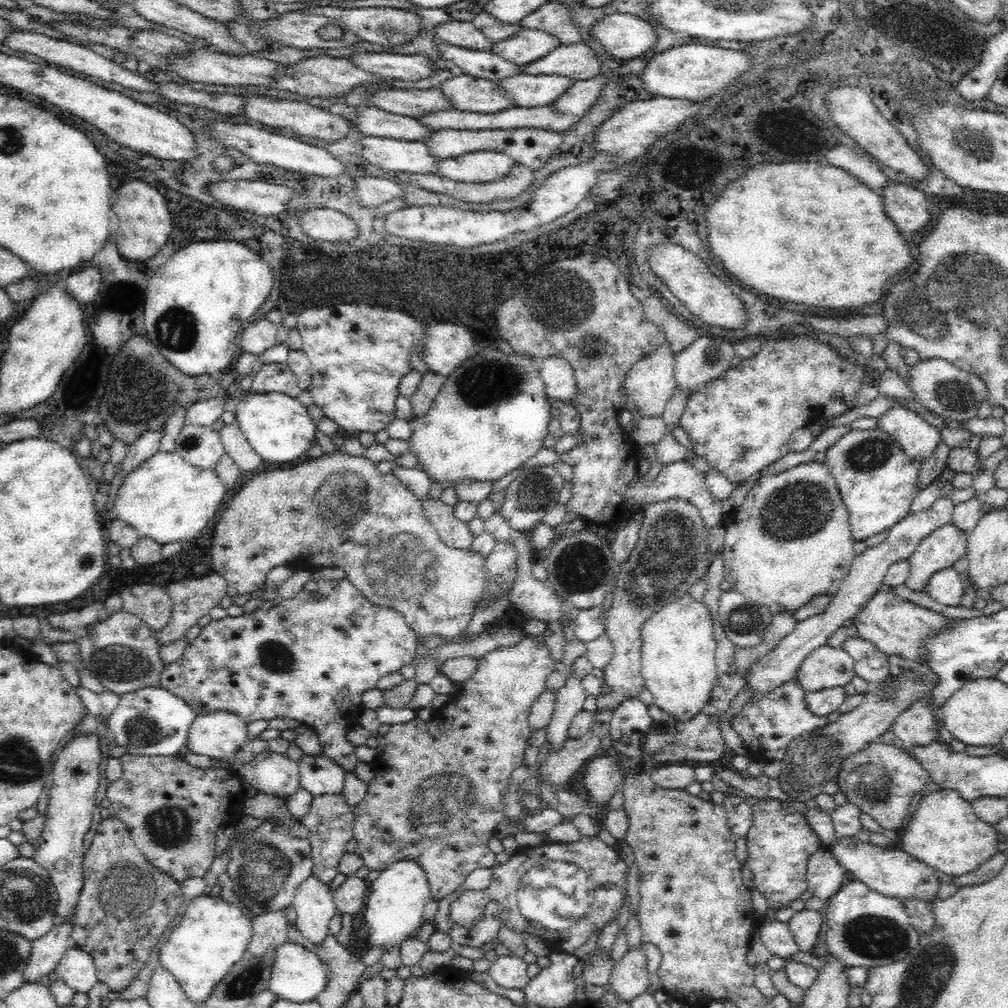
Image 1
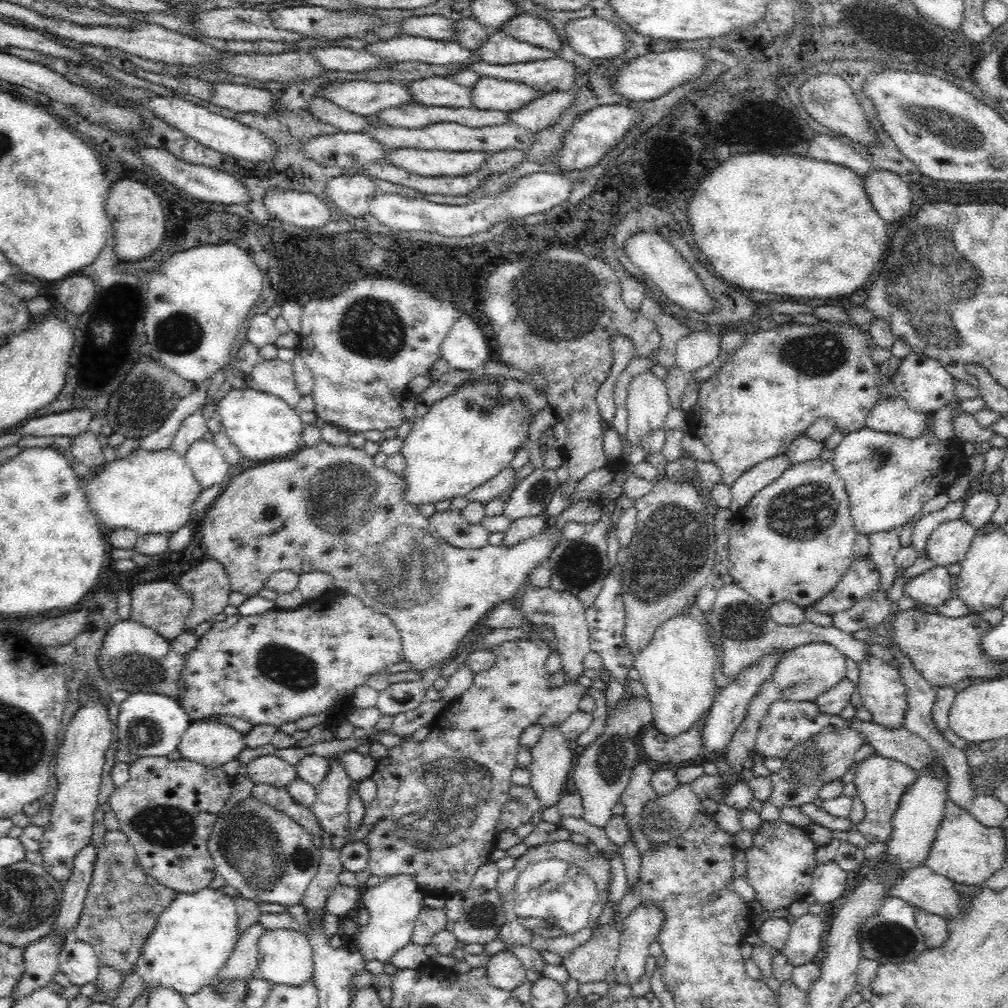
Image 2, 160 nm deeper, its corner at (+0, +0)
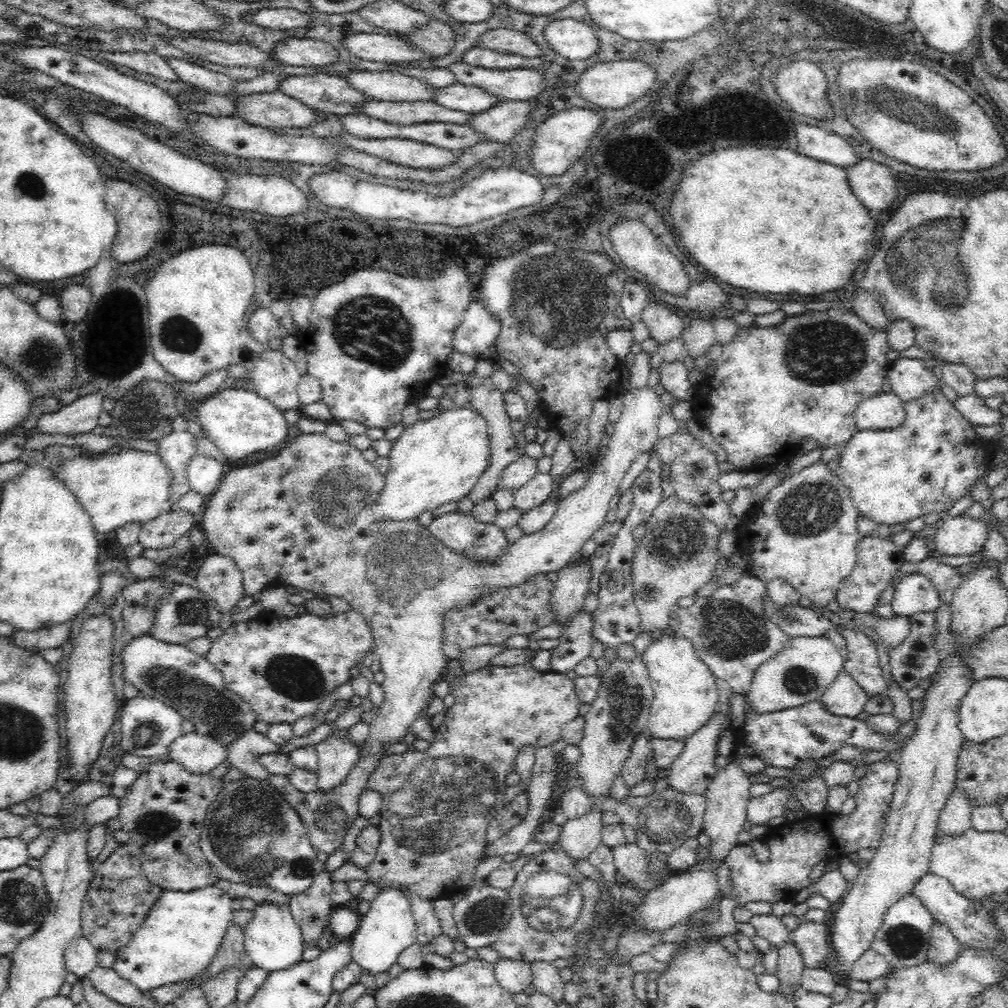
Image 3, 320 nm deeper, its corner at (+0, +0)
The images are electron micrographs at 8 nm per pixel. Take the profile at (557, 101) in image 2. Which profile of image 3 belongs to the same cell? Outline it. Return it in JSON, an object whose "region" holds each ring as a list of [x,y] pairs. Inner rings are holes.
{"region":[[[500,101],[498,104],[484,110],[471,113],[472,119],[462,126],[468,126],[481,135],[484,142],[508,143],[529,120],[532,107],[528,101]]]}

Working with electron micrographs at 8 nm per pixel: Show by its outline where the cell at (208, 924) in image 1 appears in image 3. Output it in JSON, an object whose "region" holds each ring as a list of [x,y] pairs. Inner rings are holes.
{"region":[[[216,884],[190,892],[163,891],[154,906],[148,910],[148,915],[140,924],[140,928],[132,934],[132,940],[126,944],[125,948],[114,953],[114,964],[110,968],[141,991],[151,991],[199,976],[210,964],[212,956],[215,956],[230,924],[230,916],[233,912],[231,902],[232,899],[216,887]]]}

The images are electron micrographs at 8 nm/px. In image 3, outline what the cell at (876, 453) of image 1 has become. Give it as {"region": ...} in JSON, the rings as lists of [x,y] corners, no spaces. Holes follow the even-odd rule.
{"region":[[[940,387],[936,388],[933,392],[926,392],[926,395],[920,396],[920,399],[903,402],[902,407],[904,407],[904,420],[902,420],[896,428],[857,430],[852,435],[852,438],[842,446],[840,467],[834,472],[840,477],[840,480],[843,480],[844,485],[848,487],[857,511],[860,514],[864,514],[864,516],[871,518],[877,523],[877,526],[882,525],[883,523],[884,525],[904,524],[919,516],[930,514],[930,512],[941,513],[945,516],[957,500],[964,498],[964,496],[968,496],[968,494],[972,494],[974,486],[988,474],[987,465],[984,464],[984,462],[986,462],[986,458],[990,456],[990,452],[994,452],[994,448],[991,448],[991,446],[997,444],[990,439],[980,437],[980,435],[976,433],[977,425],[966,420],[966,418],[958,412],[958,409],[953,405],[953,402],[944,395]]]}

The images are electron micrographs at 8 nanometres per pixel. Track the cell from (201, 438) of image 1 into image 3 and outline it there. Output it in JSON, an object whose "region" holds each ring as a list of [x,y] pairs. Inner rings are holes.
{"region":[[[196,453],[190,460],[187,468],[189,487],[203,497],[216,492],[223,479],[223,464],[206,455]]]}

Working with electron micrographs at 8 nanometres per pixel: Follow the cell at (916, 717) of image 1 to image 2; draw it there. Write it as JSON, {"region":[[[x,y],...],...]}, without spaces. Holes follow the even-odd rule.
{"region":[[[873,654],[868,655],[862,663],[858,663],[860,677],[856,685],[863,705],[872,713],[872,720],[876,724],[886,728],[902,726],[902,718],[906,712],[906,687],[899,670],[888,666],[887,662]]]}

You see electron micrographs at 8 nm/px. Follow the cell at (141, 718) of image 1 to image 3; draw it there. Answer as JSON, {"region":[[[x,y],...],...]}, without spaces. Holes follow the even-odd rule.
{"region":[[[140,694],[136,698],[126,699],[121,705],[121,746],[126,753],[158,759],[168,752],[175,738],[183,735],[180,729],[182,716],[161,700]]]}

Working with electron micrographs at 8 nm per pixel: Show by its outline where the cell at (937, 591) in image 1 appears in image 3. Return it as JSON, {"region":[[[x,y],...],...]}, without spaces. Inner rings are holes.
{"region":[[[918,572],[902,575],[896,582],[890,607],[896,616],[934,614],[939,608],[939,592],[931,580]]]}

